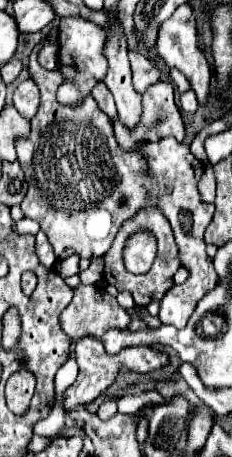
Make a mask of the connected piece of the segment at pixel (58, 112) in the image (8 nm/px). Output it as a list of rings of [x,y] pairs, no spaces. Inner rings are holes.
[[[54,36],[40,40],[26,64],[30,78],[40,88],[40,106],[30,120],[30,134],[16,138],[18,162],[28,182],[28,192],[20,204],[22,212],[40,224],[40,230],[54,246],[56,258],[68,258],[70,254],[98,258],[106,254],[126,220],[134,218],[146,206],[160,208],[172,226],[180,248],[180,262],[190,270],[190,278],[166,292],[160,302],[158,320],[184,328],[198,298],[214,286],[214,266],[206,256],[204,242],[204,230],[212,220],[214,204],[200,200],[194,176],[196,158],[186,144],[176,142],[172,136],[158,142],[144,142],[134,150],[122,150],[114,138],[110,118],[98,108],[92,96],[86,96],[82,104],[60,104],[56,90],[66,78],[60,72],[44,70],[36,60],[38,50],[54,42]],[[120,198],[126,198],[126,204],[120,204]]]

